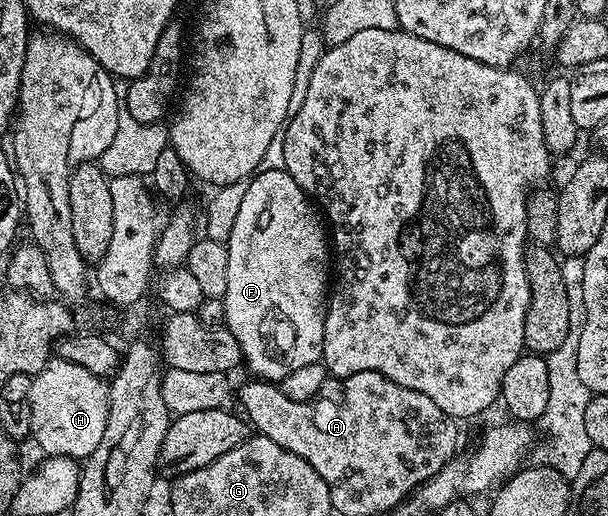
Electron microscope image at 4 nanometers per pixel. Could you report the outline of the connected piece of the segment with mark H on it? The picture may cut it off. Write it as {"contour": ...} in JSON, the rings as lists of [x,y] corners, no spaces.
{"contour":[[[50,358],[49,362],[31,381],[31,439],[45,450],[46,456],[62,455],[76,461],[88,459],[103,437],[103,429],[107,429],[107,413],[109,412],[109,383],[102,376],[87,373],[83,365],[71,365],[71,361]]]}

